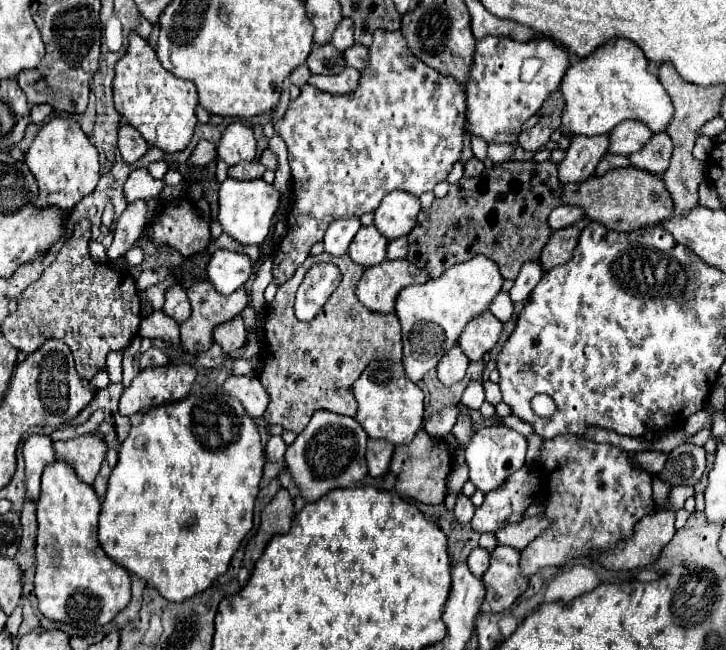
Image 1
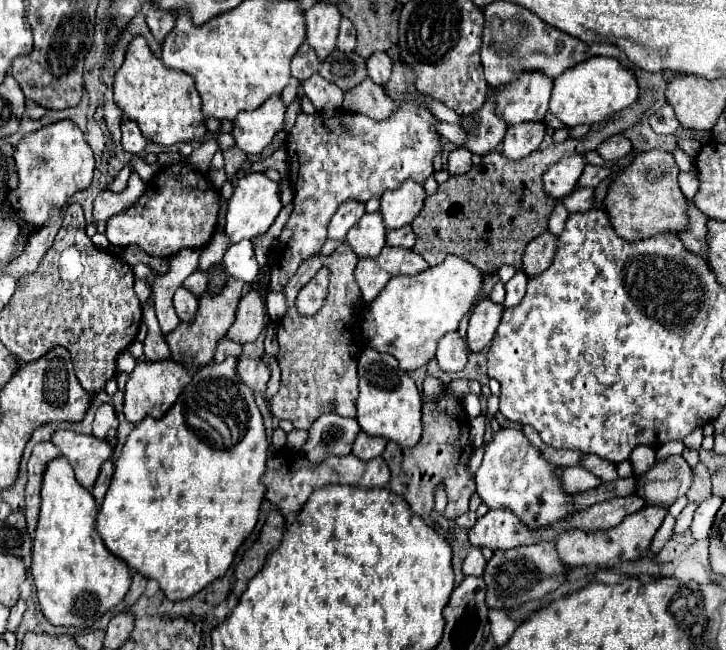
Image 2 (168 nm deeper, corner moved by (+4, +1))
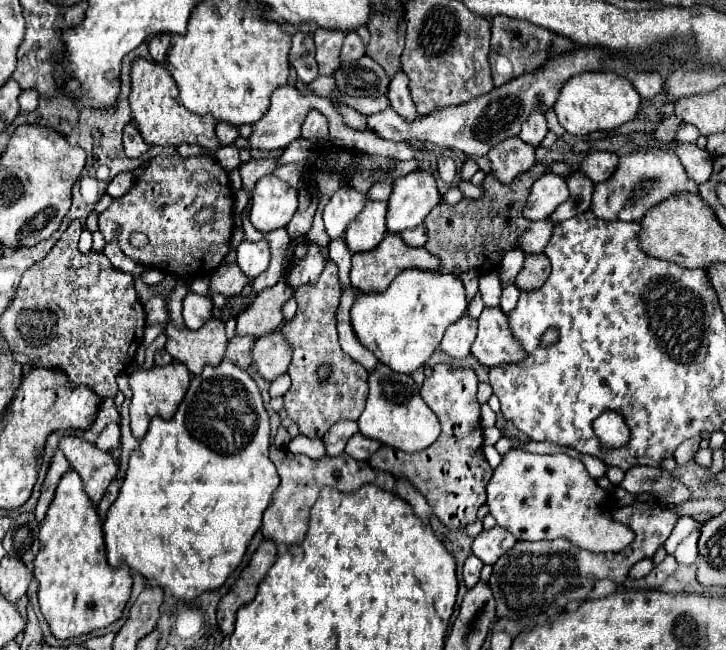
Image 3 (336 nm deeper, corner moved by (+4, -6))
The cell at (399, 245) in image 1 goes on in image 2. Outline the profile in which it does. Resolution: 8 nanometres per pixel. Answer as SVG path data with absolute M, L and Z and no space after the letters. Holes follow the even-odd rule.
M410 225L388 231L386 239L388 239L388 245L394 245L394 247L412 247L416 243L416 235L414 235Z

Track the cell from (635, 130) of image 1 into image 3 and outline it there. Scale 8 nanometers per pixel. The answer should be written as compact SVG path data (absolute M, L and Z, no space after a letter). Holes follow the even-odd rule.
M592 152L584 158L584 162L580 164L580 170L594 182L604 182L608 180L608 176L612 176L612 172L616 170L618 164L618 154L614 152Z

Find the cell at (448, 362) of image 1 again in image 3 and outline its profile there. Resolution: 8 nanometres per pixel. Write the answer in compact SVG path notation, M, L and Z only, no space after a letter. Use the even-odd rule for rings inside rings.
M462 316L452 328L444 332L444 338L440 342L440 350L450 358L450 360L464 360L470 356L470 346L476 338L476 320Z

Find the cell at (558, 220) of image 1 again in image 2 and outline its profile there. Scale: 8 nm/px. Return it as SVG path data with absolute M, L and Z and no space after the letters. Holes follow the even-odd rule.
M582 187L582 189L574 189L572 195L568 195L566 199L562 199L562 203L566 205L566 209L570 213L576 211L590 211L594 207L594 189Z

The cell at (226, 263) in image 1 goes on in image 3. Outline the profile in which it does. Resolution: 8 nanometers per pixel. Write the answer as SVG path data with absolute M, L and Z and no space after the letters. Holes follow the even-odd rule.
M260 240L260 242L240 242L240 246L236 248L236 264L240 266L240 270L248 276L248 278L256 278L258 274L262 274L268 268L270 262L270 250L268 250L268 242Z

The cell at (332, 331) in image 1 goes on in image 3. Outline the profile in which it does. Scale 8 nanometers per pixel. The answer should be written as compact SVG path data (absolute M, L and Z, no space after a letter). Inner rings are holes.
M330 260L316 284L304 284L294 292L298 312L280 328L280 334L292 348L292 362L288 366L292 388L284 394L284 410L288 418L300 428L300 434L308 438L322 438L338 420L358 420L368 396L368 372L350 356L346 356L338 344L336 310L340 296L342 288L338 284L338 266ZM322 364L330 366L326 380L318 376Z

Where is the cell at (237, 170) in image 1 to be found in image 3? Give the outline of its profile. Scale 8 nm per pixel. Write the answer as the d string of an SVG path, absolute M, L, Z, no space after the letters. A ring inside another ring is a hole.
M222 146L218 152L216 152L216 158L220 162L220 166L226 170L226 172L232 172L234 168L240 166L240 156L238 156L238 148L236 146Z

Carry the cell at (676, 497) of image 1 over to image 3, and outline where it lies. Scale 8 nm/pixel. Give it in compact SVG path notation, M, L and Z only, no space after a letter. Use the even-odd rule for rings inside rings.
M494 526L490 530L482 530L476 538L474 538L474 544L472 544L472 552L484 562L484 564L494 564L504 552L508 552L512 546L516 544L516 538L500 528L500 526Z

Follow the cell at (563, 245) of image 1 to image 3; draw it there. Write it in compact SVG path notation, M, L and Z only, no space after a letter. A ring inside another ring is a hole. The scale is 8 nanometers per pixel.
M544 252L528 254L520 274L516 276L516 286L520 290L536 290L540 288L540 284L544 284L548 272L550 272L550 260Z

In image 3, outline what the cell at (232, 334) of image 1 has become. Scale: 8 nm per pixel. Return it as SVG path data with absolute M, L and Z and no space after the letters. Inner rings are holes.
M284 278L278 284L264 288L256 300L238 316L236 334L262 338L270 332L276 332L284 320L280 308L288 298L292 298L292 292L288 292Z

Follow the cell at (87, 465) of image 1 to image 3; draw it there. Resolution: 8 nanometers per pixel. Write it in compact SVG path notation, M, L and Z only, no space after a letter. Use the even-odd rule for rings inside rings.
M76 436L60 438L58 448L64 452L72 470L76 470L80 474L88 498L94 504L98 504L102 500L110 480L118 472L116 460L108 452L98 450L94 444L82 440L82 438L76 438Z

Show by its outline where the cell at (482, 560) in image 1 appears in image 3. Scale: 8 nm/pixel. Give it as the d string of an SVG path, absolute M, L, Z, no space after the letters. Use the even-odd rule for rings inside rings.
M468 556L468 560L464 562L464 568L462 568L462 578L464 578L464 584L466 588L472 588L478 580L480 580L480 570L482 570L482 562L476 558L476 556Z

